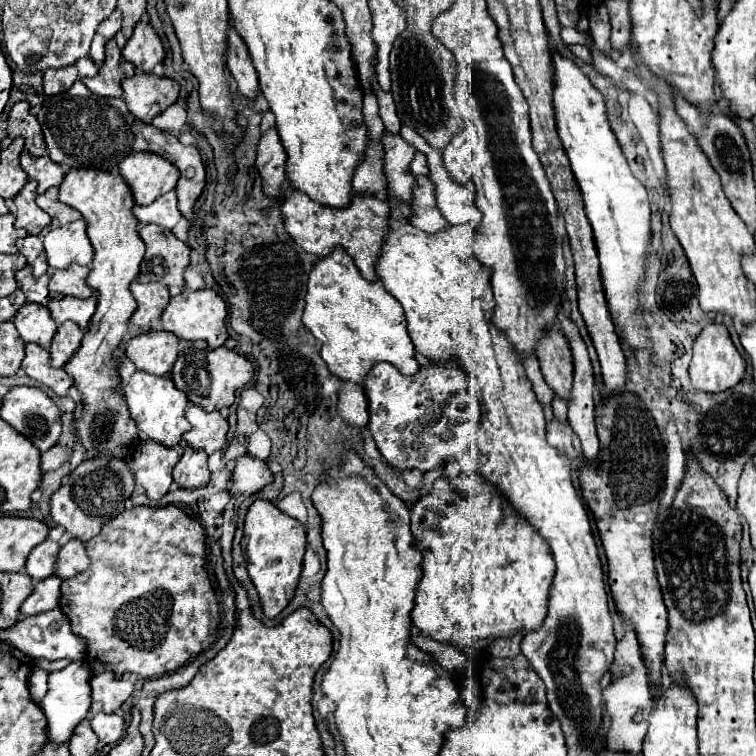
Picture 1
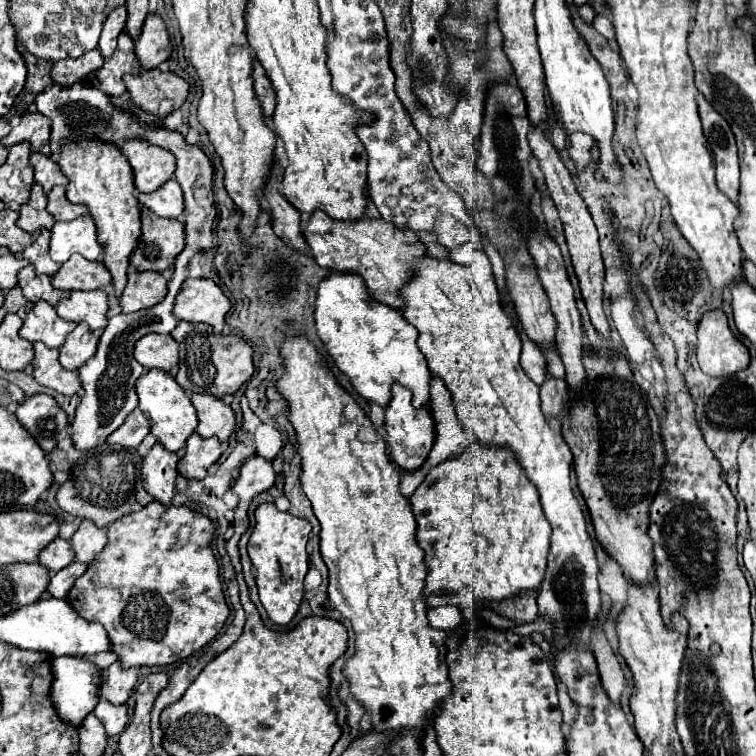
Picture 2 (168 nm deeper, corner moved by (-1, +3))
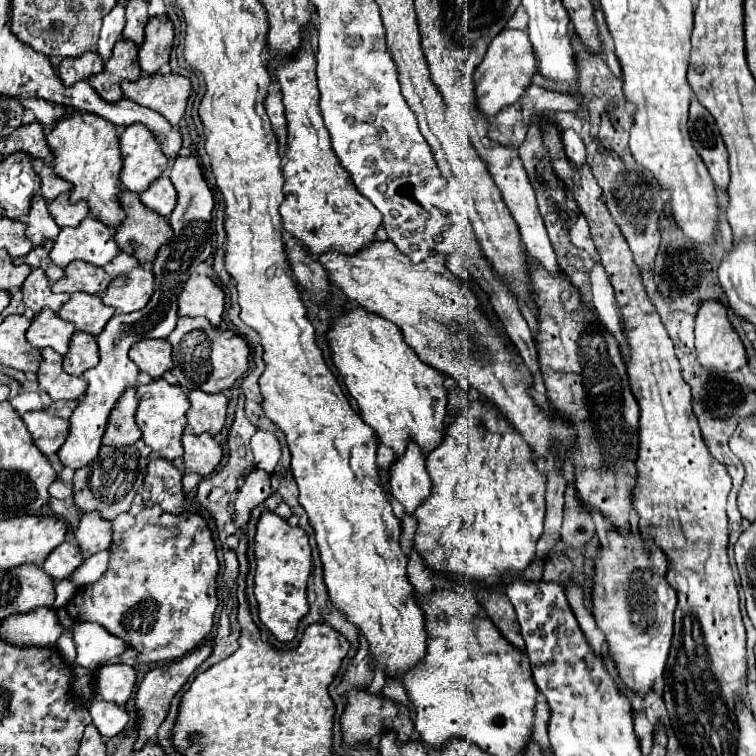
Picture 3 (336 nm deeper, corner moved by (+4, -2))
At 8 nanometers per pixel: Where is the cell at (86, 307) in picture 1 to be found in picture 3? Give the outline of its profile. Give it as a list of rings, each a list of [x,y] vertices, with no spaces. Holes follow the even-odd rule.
[[[85,292],[71,294],[69,302],[59,310],[59,318],[73,322],[81,332],[89,332],[95,336],[101,334],[113,314],[115,310],[111,306],[105,306],[99,296]]]

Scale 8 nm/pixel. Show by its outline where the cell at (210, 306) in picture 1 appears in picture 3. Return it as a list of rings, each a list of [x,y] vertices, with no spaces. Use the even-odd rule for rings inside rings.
[[[193,274],[179,294],[179,316],[205,316],[219,326],[225,310],[225,292],[209,278]]]

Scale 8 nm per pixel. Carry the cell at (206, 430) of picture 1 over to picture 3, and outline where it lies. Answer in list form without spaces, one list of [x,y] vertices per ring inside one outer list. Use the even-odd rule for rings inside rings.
[[[203,390],[189,392],[189,410],[187,410],[187,430],[191,434],[219,434],[225,424],[227,398],[223,394],[207,394]]]

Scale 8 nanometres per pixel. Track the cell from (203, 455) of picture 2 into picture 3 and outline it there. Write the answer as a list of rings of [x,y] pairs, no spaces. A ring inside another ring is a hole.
[[[185,432],[183,448],[185,448],[185,456],[183,456],[185,472],[197,472],[201,476],[209,476],[223,458],[221,446],[207,432],[203,432],[199,436]]]

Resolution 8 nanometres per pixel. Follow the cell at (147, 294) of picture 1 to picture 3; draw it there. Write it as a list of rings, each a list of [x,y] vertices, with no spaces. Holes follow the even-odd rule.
[[[137,266],[133,268],[127,278],[117,276],[111,280],[103,304],[113,306],[119,312],[135,312],[141,310],[153,294],[153,274],[151,270]]]

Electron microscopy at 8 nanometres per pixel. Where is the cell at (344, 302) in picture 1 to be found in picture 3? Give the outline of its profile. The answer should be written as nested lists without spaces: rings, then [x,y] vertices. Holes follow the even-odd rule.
[[[357,306],[337,316],[327,342],[333,352],[333,364],[345,378],[349,394],[359,404],[363,422],[375,430],[377,444],[391,448],[395,458],[403,456],[409,440],[417,442],[425,456],[441,444],[447,416],[447,376],[421,362],[393,322]]]

